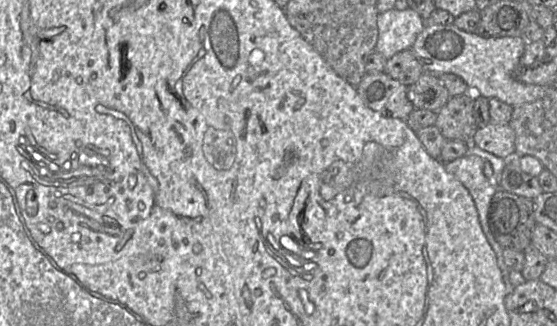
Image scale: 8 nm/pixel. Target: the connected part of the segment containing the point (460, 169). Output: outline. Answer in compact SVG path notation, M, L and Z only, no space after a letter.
M467 153L463 157L445 163L444 167L448 173L456 177L466 187L472 196L482 231L496 254L497 265L501 270L503 280L509 290L514 288L508 280L510 268L504 263L502 256L504 248L495 240L488 224L489 207L498 187L483 173L484 159Z

